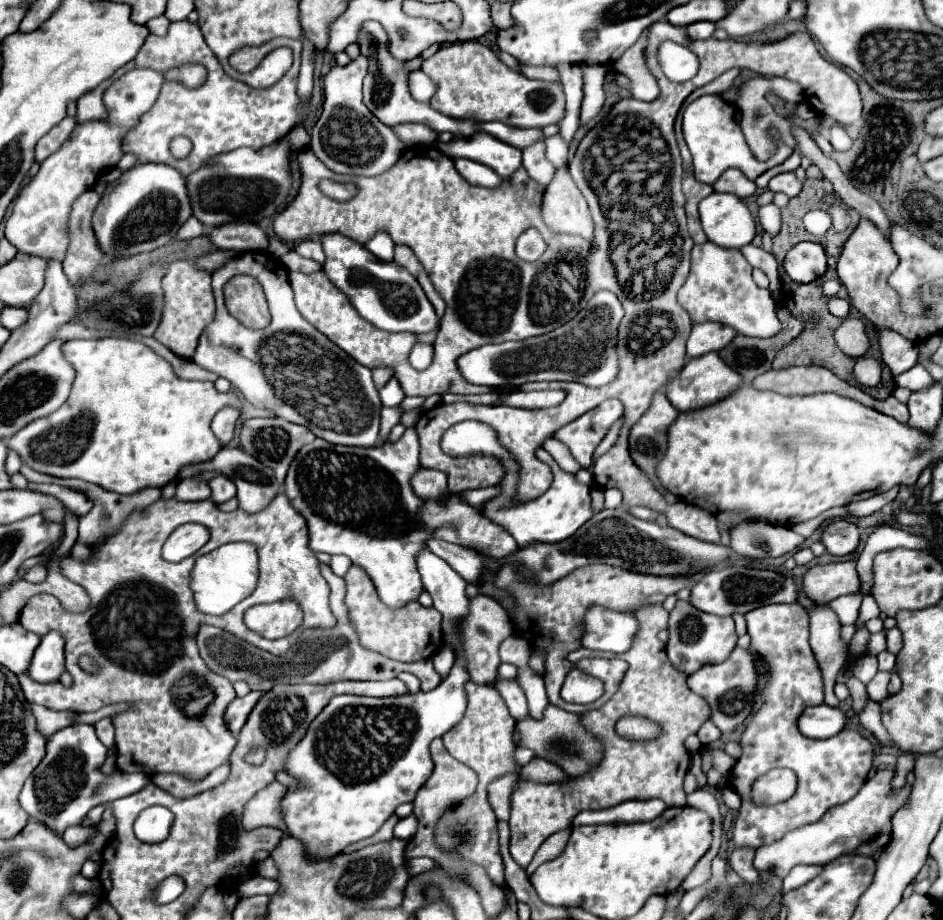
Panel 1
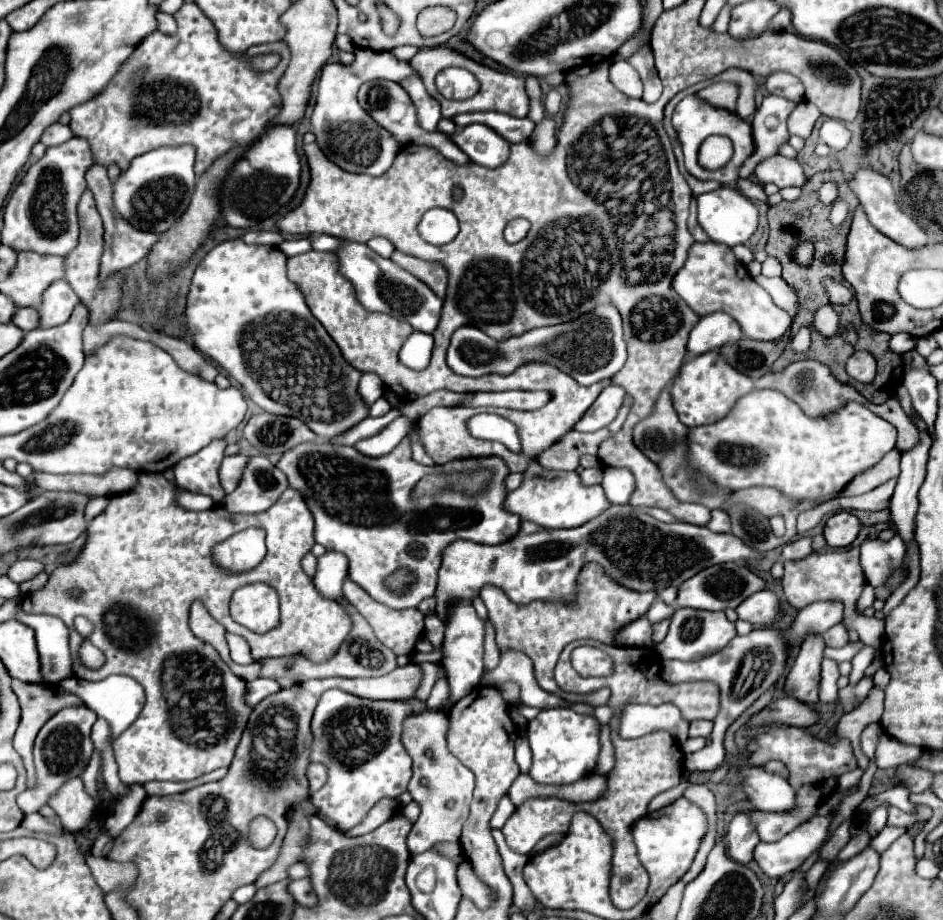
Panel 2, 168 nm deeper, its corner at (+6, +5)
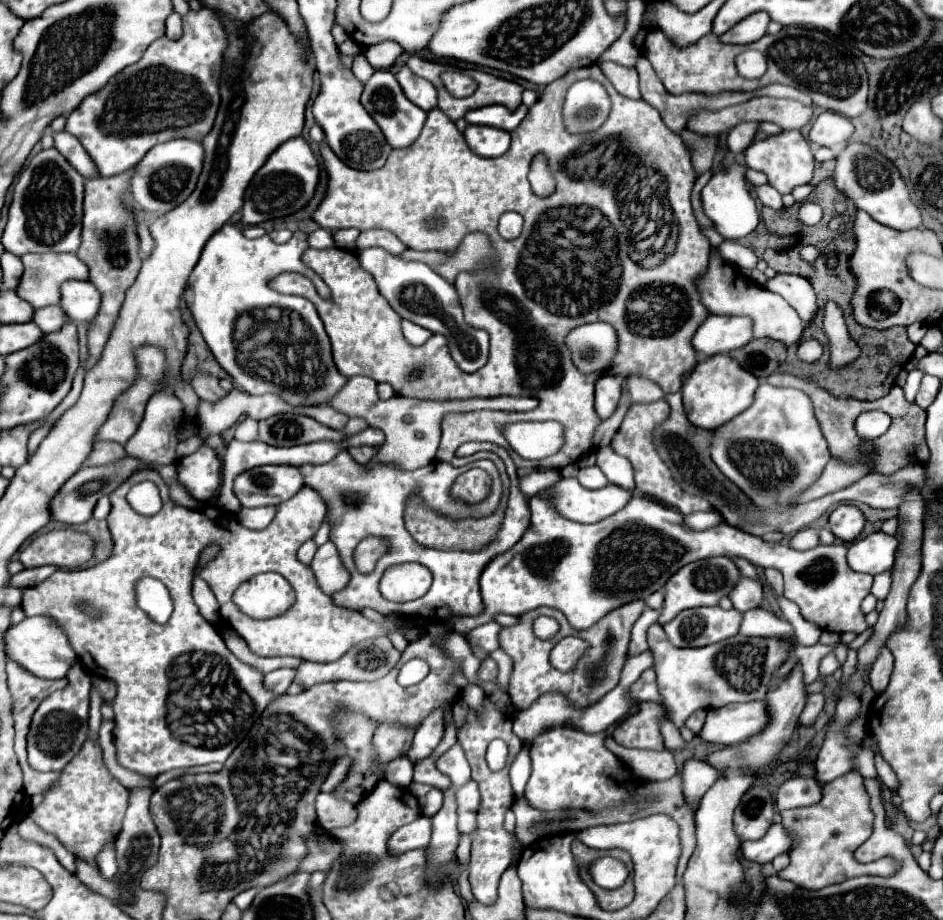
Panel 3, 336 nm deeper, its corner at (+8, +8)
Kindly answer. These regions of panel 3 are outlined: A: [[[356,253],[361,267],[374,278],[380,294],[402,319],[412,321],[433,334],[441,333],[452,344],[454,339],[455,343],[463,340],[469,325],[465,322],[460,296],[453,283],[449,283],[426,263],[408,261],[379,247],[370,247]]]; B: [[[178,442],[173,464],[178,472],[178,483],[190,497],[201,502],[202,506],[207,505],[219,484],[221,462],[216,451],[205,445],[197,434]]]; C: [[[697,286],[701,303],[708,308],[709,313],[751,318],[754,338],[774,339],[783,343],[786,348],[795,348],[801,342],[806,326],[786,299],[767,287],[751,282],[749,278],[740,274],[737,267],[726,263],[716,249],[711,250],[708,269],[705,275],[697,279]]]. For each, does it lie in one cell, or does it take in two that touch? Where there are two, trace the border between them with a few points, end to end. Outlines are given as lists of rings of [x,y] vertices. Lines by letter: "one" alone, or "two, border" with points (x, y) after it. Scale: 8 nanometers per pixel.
A: one
B: two, border (203, 444), (194, 452), (176, 459)
C: one

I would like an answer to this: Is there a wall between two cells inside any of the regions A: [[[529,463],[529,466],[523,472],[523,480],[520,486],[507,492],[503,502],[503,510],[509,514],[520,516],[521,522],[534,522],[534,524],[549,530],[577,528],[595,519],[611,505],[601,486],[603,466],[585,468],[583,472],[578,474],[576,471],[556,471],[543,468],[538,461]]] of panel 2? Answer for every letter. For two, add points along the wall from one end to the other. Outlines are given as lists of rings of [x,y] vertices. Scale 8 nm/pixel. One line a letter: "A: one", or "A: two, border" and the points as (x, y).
A: two, border (579, 474), (580, 480), (584, 484), (600, 485)

